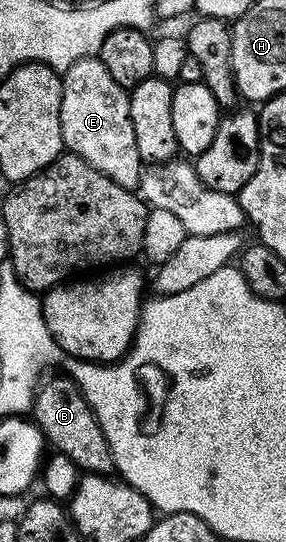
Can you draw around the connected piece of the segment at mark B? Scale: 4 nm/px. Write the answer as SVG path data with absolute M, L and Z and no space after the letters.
M66 375L49 377L36 389L33 406L33 420L43 432L44 442L54 452L68 456L77 469L83 473L114 474L116 468L111 448L97 423L94 411L89 407L87 400L83 398L82 391Z

